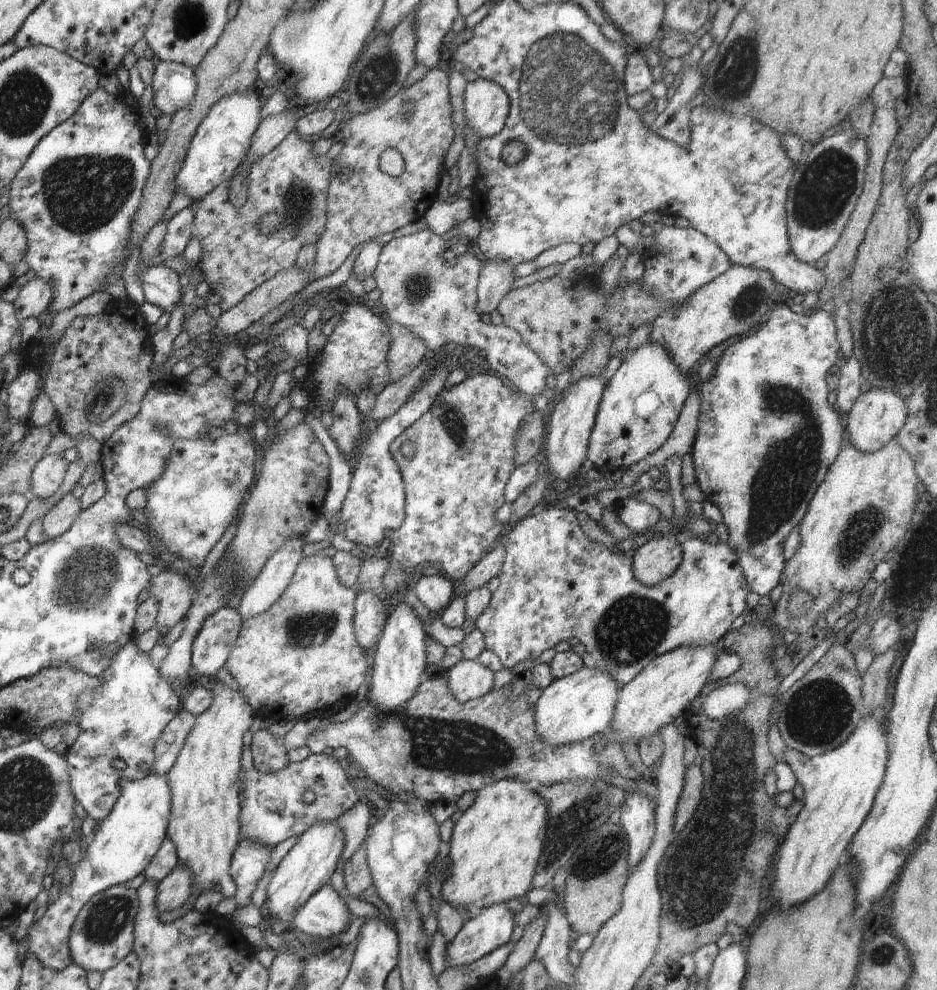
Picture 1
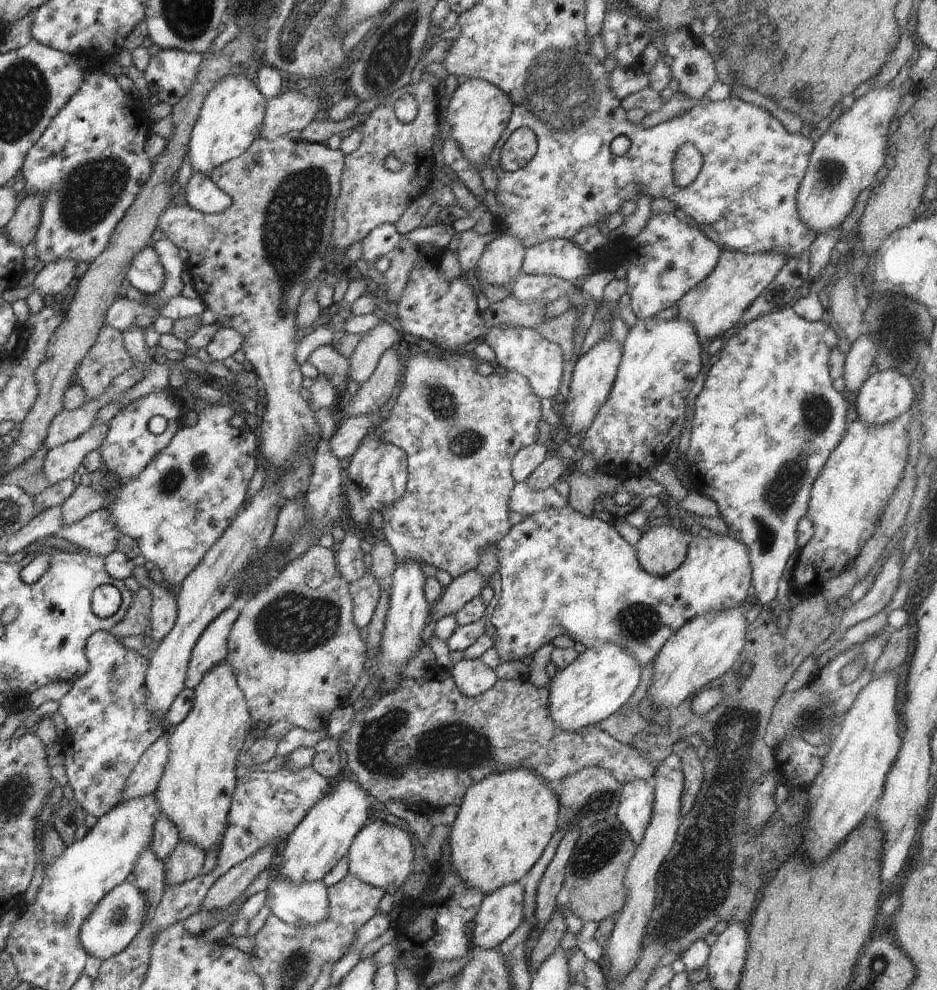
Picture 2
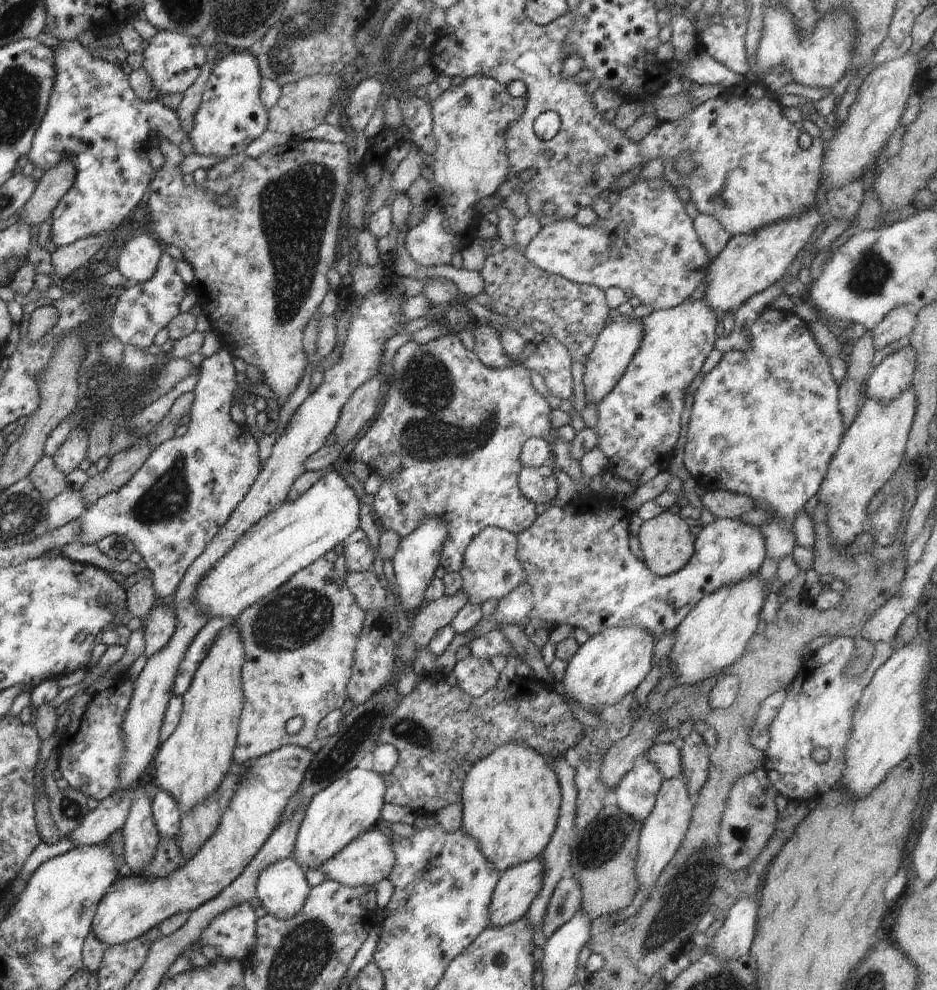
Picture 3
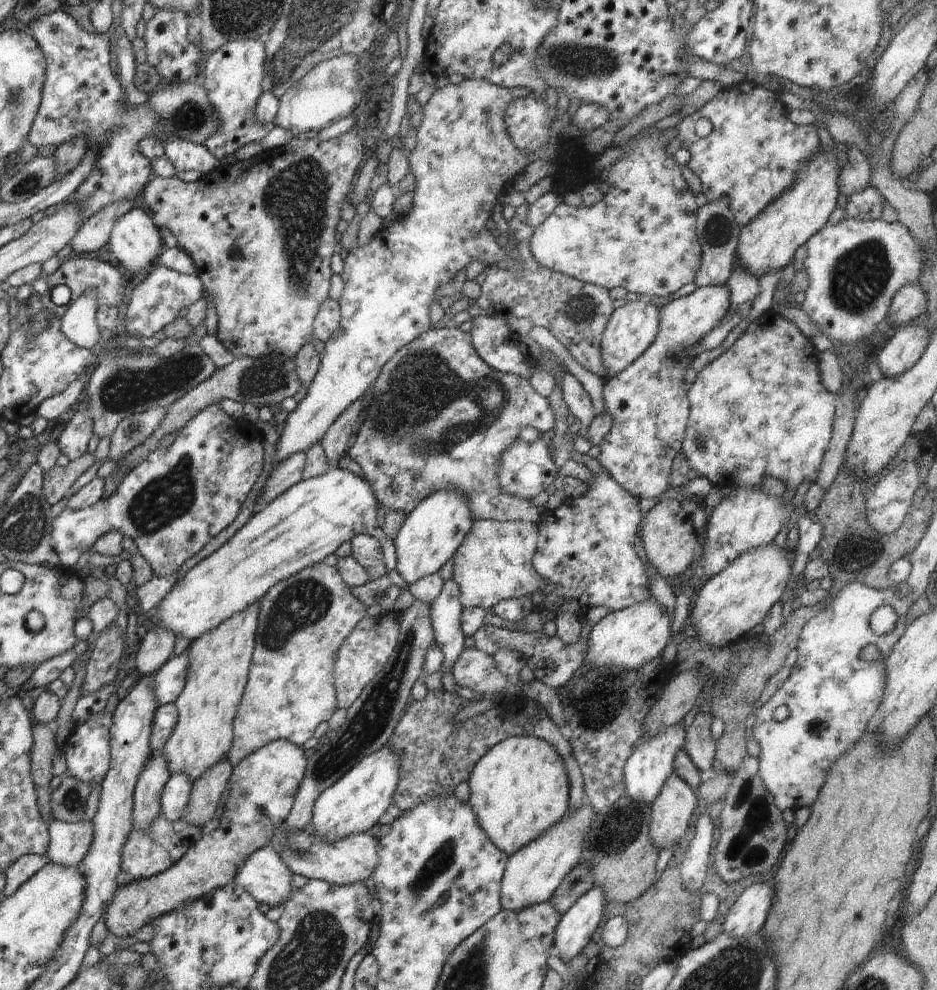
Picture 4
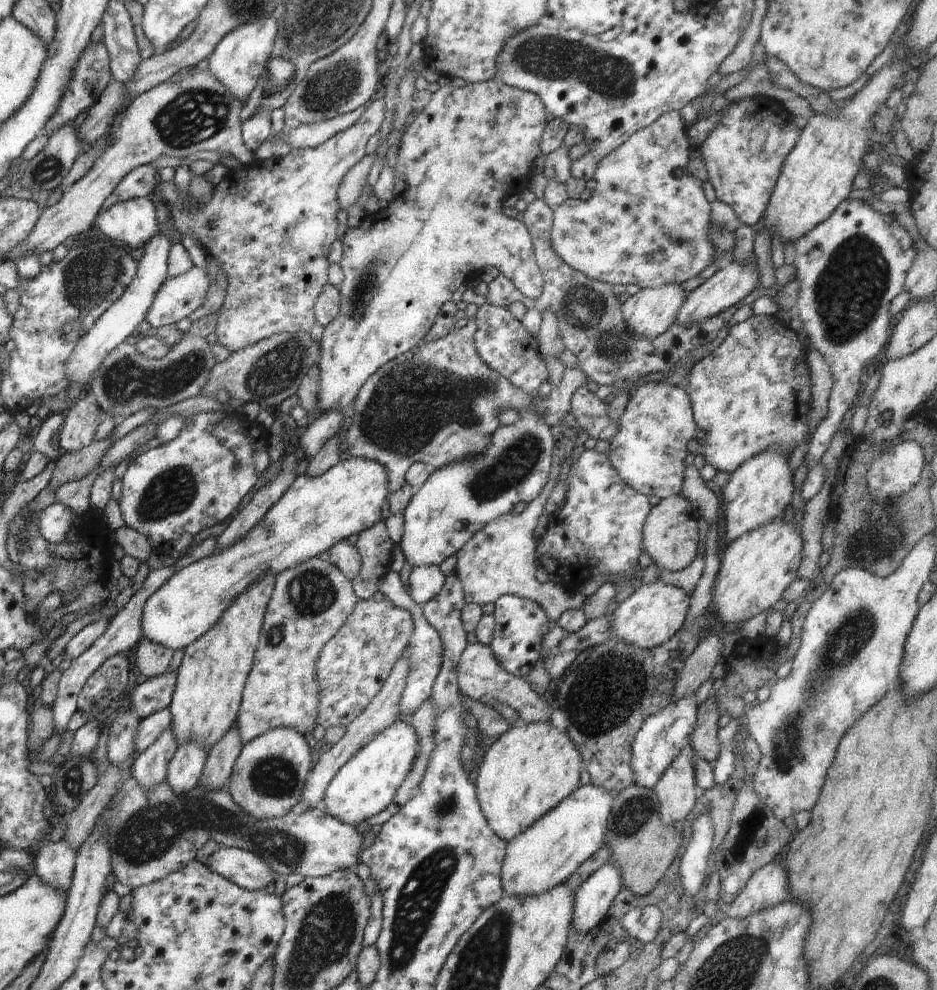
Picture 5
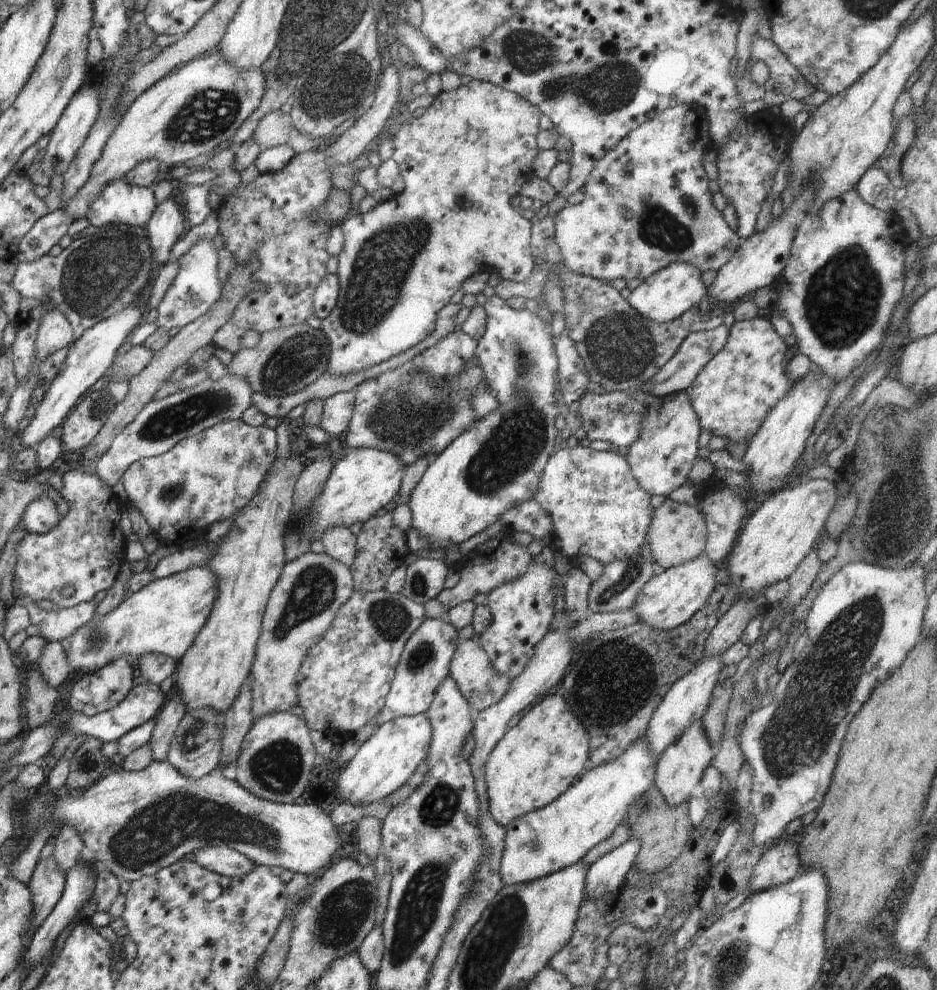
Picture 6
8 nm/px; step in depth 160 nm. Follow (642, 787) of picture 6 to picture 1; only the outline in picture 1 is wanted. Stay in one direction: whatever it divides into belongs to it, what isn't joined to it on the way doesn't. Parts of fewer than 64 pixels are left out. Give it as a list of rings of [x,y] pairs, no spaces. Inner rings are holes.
[[[500,902],[492,904],[480,910],[473,910],[470,918],[464,924],[456,936],[447,944],[447,957],[445,958],[445,968],[458,968],[458,966],[468,966],[482,956],[490,954],[493,950],[513,942],[513,932],[516,922],[514,916],[519,911],[516,904]]]

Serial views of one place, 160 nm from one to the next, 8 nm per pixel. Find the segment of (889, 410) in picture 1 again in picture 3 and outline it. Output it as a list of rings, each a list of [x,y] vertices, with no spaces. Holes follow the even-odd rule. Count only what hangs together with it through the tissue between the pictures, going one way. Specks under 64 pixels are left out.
[[[911,345],[890,354],[866,380],[866,396],[873,400],[894,400],[910,388],[916,368],[916,350]]]

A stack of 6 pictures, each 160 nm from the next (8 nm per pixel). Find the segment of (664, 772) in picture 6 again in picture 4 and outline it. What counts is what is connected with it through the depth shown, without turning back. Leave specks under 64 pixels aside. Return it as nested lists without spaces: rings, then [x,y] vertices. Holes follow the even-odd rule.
[[[672,773],[661,788],[659,795],[651,804],[652,819],[649,824],[649,837],[657,849],[667,849],[676,846],[690,827],[691,816],[698,806],[696,794],[689,784],[678,774]]]

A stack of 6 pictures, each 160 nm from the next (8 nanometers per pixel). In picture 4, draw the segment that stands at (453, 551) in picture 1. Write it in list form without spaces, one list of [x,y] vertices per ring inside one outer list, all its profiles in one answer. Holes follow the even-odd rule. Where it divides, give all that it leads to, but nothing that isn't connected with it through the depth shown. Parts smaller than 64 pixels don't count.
[[[447,326],[443,329],[428,330],[415,338],[412,342],[398,349],[398,352],[382,366],[380,374],[373,382],[371,390],[367,394],[367,403],[365,404],[364,414],[360,425],[357,428],[358,435],[350,444],[346,454],[360,464],[364,472],[364,478],[370,482],[374,494],[379,500],[379,504],[386,506],[388,510],[400,511],[408,516],[414,508],[418,506],[429,495],[438,491],[458,491],[465,495],[469,501],[469,509],[475,520],[494,519],[497,521],[526,521],[529,523],[538,523],[543,507],[536,506],[531,500],[519,499],[507,492],[504,492],[499,485],[499,470],[501,469],[502,453],[509,449],[515,440],[519,438],[519,432],[526,426],[536,429],[539,433],[548,432],[554,429],[556,424],[555,415],[551,410],[551,404],[547,398],[540,396],[530,386],[528,380],[515,374],[503,373],[495,368],[488,366],[476,354],[475,348],[471,344],[471,334],[461,331],[459,327]]]

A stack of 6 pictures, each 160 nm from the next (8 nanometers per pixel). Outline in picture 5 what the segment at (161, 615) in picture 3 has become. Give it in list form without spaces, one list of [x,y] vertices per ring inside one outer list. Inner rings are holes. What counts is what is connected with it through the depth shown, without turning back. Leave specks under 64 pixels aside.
[[[143,637],[136,648],[136,668],[148,678],[160,676],[169,671],[173,651]]]

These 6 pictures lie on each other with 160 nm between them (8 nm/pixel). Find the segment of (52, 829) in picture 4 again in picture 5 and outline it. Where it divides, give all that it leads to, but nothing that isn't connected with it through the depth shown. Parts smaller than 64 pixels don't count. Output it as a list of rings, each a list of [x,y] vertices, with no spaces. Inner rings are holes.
[[[64,838],[48,842],[34,854],[34,874],[50,886],[66,892],[71,887],[77,850]]]

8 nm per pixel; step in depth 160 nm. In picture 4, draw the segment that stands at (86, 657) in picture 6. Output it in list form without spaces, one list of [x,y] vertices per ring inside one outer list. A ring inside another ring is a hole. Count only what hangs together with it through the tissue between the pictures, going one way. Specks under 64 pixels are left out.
[[[332,467],[323,475],[301,480],[284,494],[270,501],[262,510],[254,513],[228,542],[208,558],[200,561],[159,602],[158,625],[164,625],[176,636],[184,636],[194,641],[201,634],[216,628],[226,619],[247,609],[280,581],[299,573],[303,568],[322,562],[326,556],[334,554],[341,544],[352,540],[357,534],[367,534],[377,538],[382,544],[385,565],[389,572],[396,568],[397,554],[395,542],[390,540],[382,527],[378,526],[379,500],[370,482],[346,469]]]

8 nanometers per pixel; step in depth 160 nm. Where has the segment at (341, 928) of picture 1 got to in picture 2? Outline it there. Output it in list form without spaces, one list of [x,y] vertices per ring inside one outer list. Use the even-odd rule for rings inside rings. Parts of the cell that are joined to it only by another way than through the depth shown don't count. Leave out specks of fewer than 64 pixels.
[[[282,874],[270,882],[265,906],[278,920],[291,926],[310,926],[328,918],[328,896],[322,881],[294,882]]]

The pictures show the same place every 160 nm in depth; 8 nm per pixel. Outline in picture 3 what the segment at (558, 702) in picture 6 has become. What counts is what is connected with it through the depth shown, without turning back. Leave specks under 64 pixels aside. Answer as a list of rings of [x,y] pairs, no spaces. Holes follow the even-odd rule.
[[[509,743],[496,748],[486,758],[474,762],[468,770],[461,788],[461,803],[464,806],[461,830],[480,842],[480,850],[486,860],[490,860],[494,868],[502,873],[520,862],[528,862],[530,858],[542,855],[555,832],[561,801],[557,774],[546,764],[543,754],[520,744]]]

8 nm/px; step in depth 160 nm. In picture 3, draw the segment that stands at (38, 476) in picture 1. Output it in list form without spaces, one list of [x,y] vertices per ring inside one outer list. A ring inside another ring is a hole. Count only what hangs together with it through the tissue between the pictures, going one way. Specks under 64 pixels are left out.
[[[74,426],[66,441],[54,454],[53,462],[56,468],[66,475],[79,468],[80,463],[87,457],[89,439],[90,433],[86,428]]]

